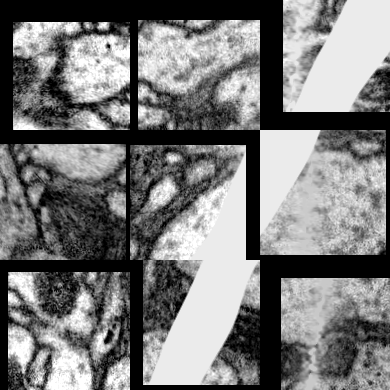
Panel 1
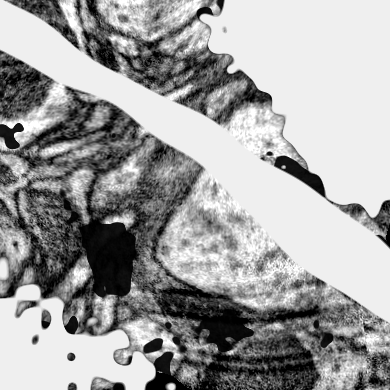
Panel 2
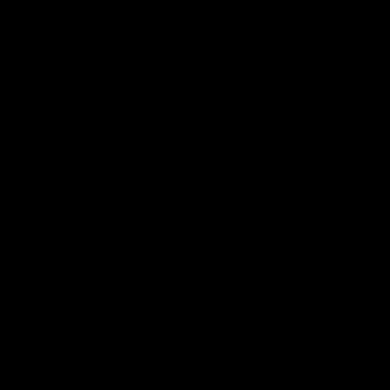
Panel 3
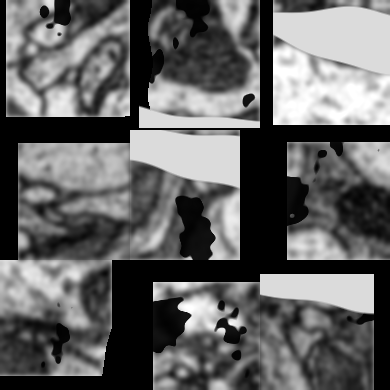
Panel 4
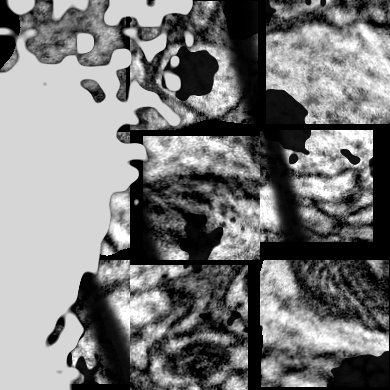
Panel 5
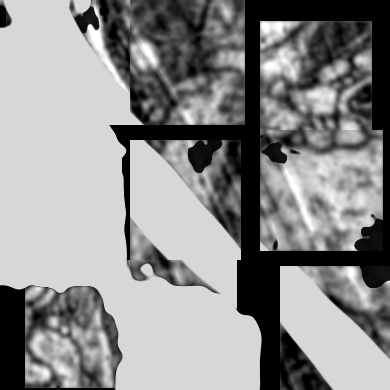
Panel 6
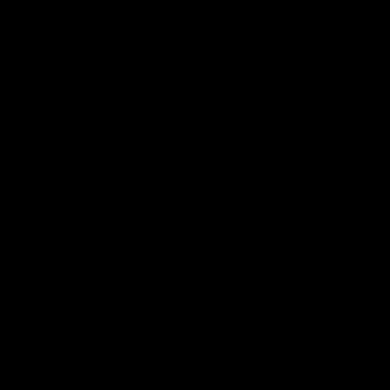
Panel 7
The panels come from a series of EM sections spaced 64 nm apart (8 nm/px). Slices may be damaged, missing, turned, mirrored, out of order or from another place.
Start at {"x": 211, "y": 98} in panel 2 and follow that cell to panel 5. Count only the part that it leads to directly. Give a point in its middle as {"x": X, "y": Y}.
{"x": 105, "y": 274}

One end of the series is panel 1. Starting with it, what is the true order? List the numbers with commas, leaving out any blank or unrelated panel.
1, 5, 4, 2, 6

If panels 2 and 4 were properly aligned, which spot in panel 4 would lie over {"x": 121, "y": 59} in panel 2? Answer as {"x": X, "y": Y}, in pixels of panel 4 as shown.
{"x": 30, "y": 210}

